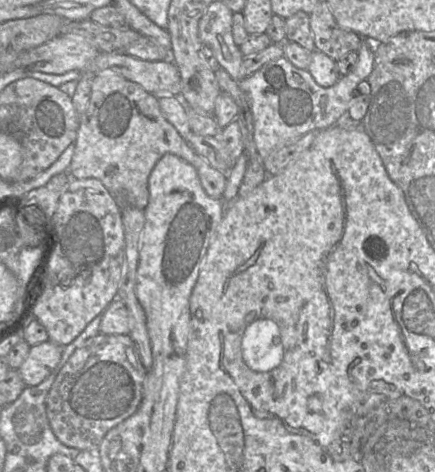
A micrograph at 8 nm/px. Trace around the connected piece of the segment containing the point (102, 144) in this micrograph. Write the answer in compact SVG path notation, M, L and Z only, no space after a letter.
M97 73L93 74L91 77L91 95L90 95L90 100L88 103L88 106L85 110L85 112L79 116L79 127L77 131L77 137L74 142L74 153L72 156L71 163L68 168L68 172L72 179L87 179L87 178L95 178L98 179L102 182L102 184L108 189L108 191L116 198L116 202L118 206L120 207L120 212L121 212L121 207L125 206L126 204L131 205L133 207L136 207L140 210L144 210L148 204L149 201L149 190L148 190L148 178L155 167L156 163L160 160L160 158L165 155L165 154L172 154L175 155L190 165L192 165L196 171L197 175L199 177L201 186L207 196L209 196L212 199L218 200L222 199L225 187L226 187L226 179L227 179L227 173L222 173L213 167L209 165L209 163L200 155L198 155L193 148L179 135L177 130L167 121L167 119L164 117L160 106L158 99L155 95L147 92L144 90L140 85L127 80L126 78L122 77L119 74L115 73Z

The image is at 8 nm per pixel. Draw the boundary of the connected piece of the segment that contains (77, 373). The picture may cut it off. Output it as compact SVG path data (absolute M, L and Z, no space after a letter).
M99 333L86 340L62 367L46 397L47 417L57 439L79 451L98 448L112 428L139 409L146 373L129 334Z

